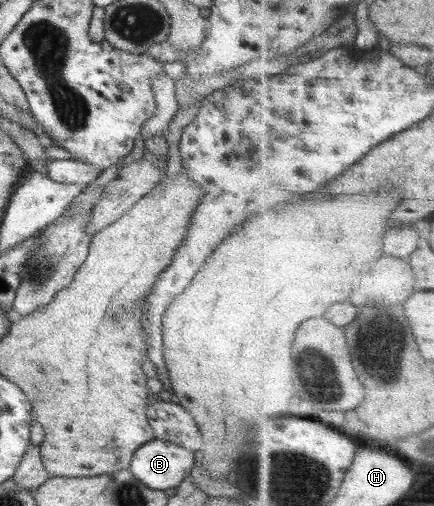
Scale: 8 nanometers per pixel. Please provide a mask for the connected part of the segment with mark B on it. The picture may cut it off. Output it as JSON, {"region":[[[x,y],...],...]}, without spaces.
{"region":[[[153,439],[136,450],[129,469],[148,488],[177,488],[196,464],[196,454],[182,446]]]}

